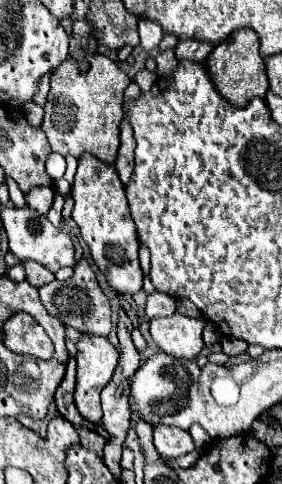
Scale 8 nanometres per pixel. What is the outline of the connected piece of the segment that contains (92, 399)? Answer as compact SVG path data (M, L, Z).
M82 334L78 344L78 374L76 374L76 390L74 390L74 404L84 420L88 420L94 426L102 424L102 408L100 408L100 392L110 382L116 362L118 362L118 350L108 342L104 336L94 334Z

